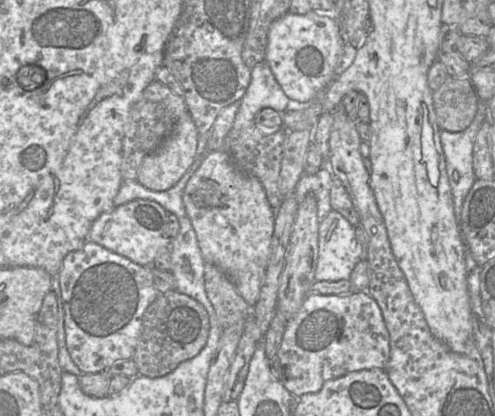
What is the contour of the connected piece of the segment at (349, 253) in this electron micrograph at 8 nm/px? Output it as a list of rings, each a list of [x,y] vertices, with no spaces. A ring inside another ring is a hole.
[[[331,210],[319,224],[315,281],[349,280],[360,259],[354,226],[342,214]]]

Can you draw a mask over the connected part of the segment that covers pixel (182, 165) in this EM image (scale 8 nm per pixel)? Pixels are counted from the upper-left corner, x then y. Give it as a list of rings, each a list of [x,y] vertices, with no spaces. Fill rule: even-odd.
[[[183,114],[176,122],[171,134],[140,165],[137,182],[152,191],[165,191],[174,186],[188,170],[195,159],[199,134],[191,116]]]

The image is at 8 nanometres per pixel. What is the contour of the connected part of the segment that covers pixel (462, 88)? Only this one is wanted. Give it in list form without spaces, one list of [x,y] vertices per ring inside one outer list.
[[[447,76],[442,85],[433,91],[433,105],[440,129],[462,132],[473,121],[479,98],[468,76]]]

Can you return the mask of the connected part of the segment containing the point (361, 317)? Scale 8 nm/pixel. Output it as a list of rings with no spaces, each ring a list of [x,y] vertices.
[[[367,291],[346,295],[310,292],[299,311],[288,320],[276,354],[282,368],[281,384],[295,397],[318,392],[326,381],[347,373],[385,369],[390,358],[389,333],[377,302]]]

